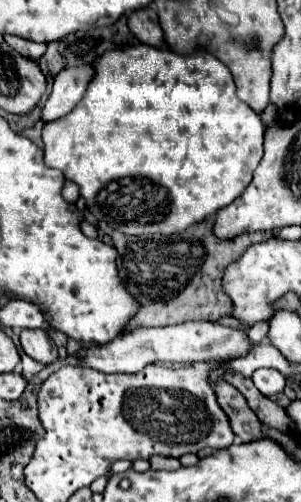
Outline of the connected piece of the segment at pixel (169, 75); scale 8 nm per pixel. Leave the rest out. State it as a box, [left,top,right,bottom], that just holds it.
[42,44,264,236]

